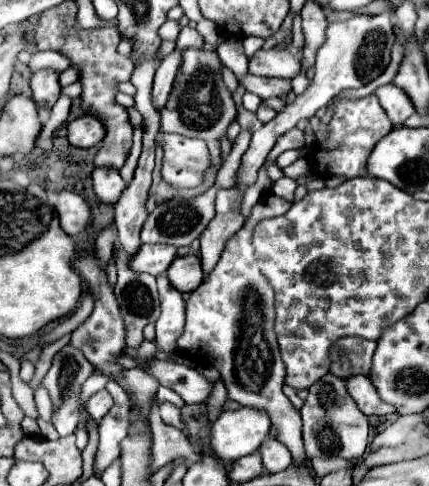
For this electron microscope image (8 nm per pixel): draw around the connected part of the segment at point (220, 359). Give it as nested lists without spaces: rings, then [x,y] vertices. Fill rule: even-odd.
[[[265,192],[259,198],[259,204],[253,206],[243,228],[227,240],[213,272],[187,300],[187,324],[183,336],[177,340],[177,348],[181,352],[199,350],[199,354],[219,370],[229,400],[239,402],[241,406],[245,404],[267,410],[273,418],[275,438],[287,444],[293,464],[299,464],[299,460],[307,460],[307,456],[301,442],[299,410],[295,410],[281,390],[285,384],[285,364],[275,336],[275,292],[255,264],[255,248],[251,242],[259,220],[283,216],[289,208],[291,204],[287,200],[281,200],[271,192]]]

